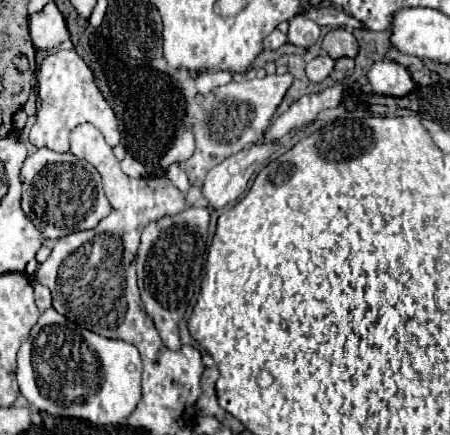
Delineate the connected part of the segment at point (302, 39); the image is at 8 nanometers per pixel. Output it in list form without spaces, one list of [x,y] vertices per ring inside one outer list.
[[[295,16],[291,18],[289,22],[289,32],[287,32],[287,38],[291,44],[295,46],[301,46],[301,48],[309,48],[313,46],[321,36],[321,28],[309,20],[307,16]]]

